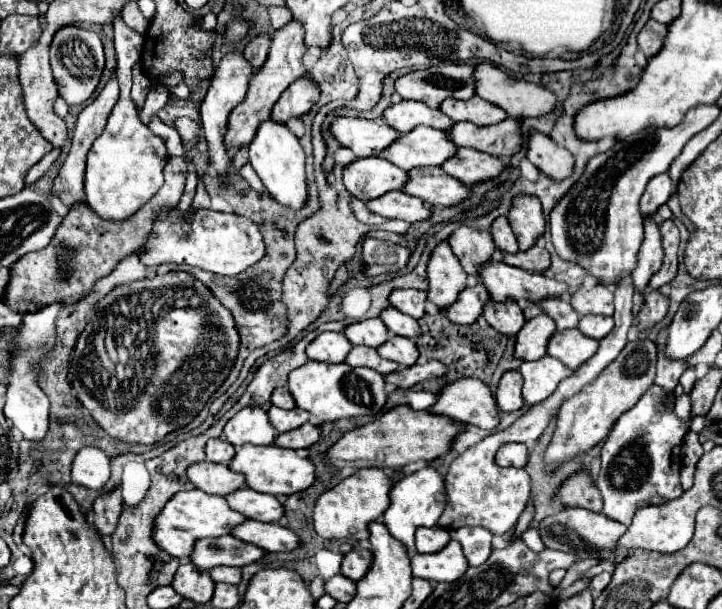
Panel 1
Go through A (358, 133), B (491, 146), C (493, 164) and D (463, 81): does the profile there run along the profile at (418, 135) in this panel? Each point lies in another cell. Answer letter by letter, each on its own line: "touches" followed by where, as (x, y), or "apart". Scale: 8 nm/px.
A: touches (390, 145)
B: touches (451, 139)
C: touches (450, 157)
D: apart

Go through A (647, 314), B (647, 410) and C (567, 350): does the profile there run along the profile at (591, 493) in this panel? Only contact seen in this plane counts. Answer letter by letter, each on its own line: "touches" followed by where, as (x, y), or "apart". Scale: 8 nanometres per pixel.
A: apart
B: touches (600, 496)
C: apart

